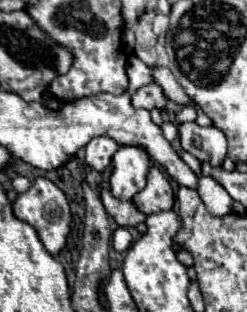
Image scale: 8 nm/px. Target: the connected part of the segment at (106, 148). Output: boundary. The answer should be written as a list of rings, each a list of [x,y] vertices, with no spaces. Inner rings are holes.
[[[96,137],[92,139],[86,147],[84,147],[84,157],[86,157],[86,163],[96,169],[96,171],[104,171],[110,161],[112,161],[112,155],[116,153],[118,145],[114,139],[108,139],[108,137]]]

